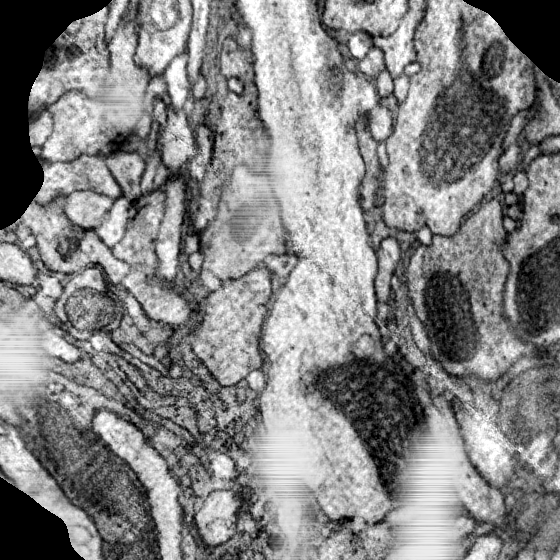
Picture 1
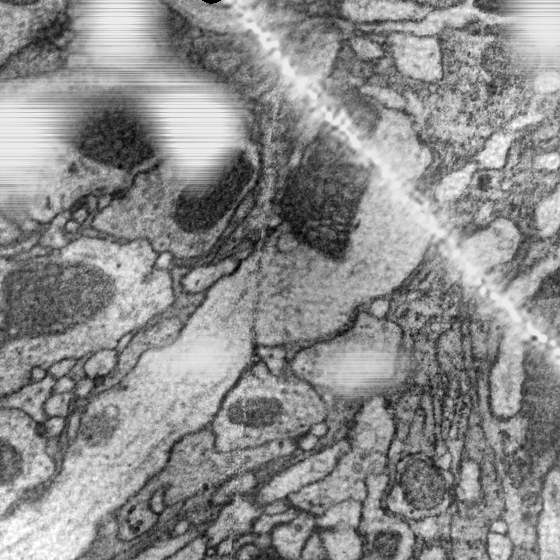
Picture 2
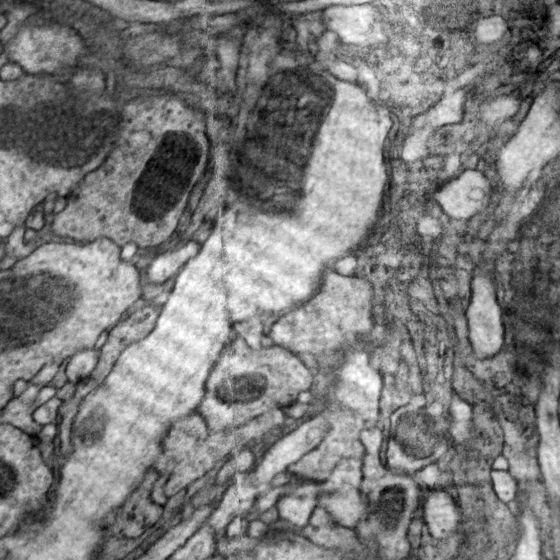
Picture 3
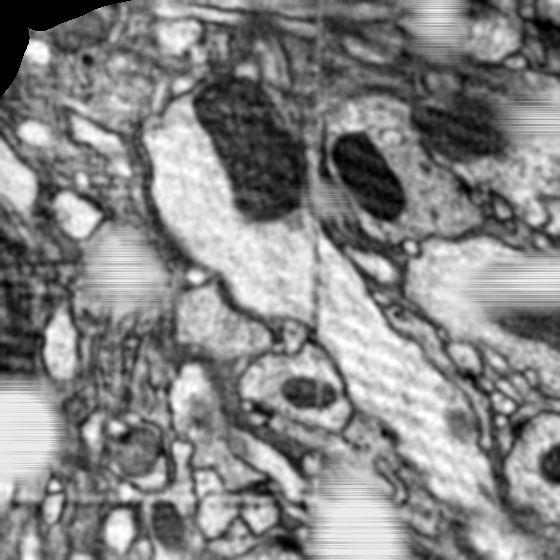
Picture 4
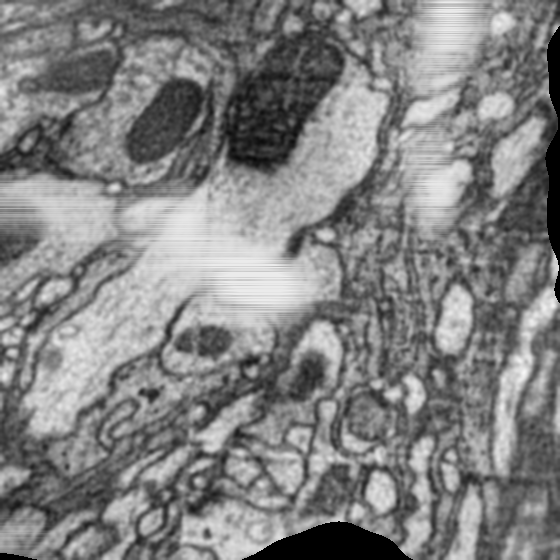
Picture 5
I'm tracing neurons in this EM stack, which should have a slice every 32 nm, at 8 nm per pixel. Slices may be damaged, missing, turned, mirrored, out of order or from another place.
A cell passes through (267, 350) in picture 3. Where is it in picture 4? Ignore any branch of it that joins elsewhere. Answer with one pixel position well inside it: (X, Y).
(305, 387)

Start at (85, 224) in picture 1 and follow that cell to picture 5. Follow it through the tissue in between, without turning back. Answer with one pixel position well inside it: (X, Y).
(287, 467)

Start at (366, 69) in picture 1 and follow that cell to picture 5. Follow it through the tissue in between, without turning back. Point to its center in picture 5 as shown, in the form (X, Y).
(16, 337)

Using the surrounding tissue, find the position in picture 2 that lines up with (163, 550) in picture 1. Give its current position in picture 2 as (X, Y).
(558, 265)

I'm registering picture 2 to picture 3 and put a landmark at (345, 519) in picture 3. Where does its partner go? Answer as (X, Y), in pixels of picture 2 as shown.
(336, 557)

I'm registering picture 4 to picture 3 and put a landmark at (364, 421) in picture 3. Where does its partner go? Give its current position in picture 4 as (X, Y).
(187, 434)

